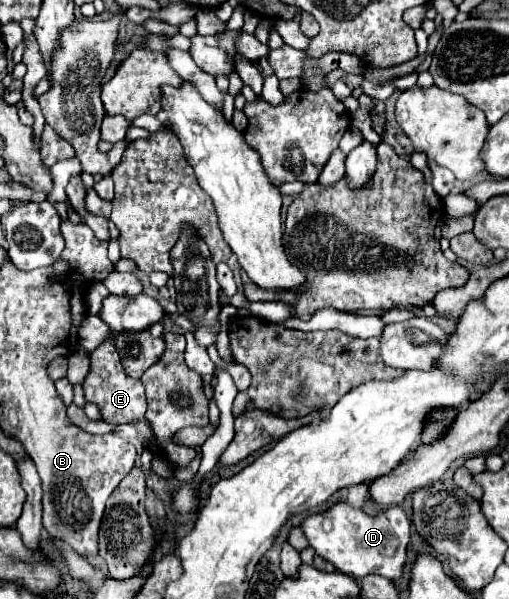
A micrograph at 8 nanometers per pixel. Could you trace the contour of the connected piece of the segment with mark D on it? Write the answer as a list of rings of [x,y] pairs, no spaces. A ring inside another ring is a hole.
[[[339,502],[325,514],[313,514],[305,518],[301,530],[305,532],[313,550],[343,574],[355,578],[379,574],[387,580],[399,580],[403,576],[411,522],[401,506],[391,506],[385,512],[371,516],[347,502]]]

